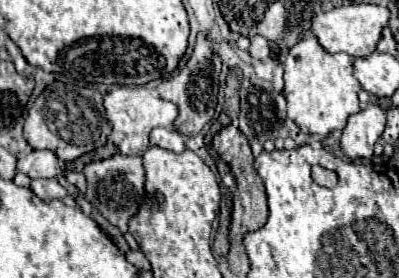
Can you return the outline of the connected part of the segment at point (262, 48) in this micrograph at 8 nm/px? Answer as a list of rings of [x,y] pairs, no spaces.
[[[255,36],[250,39],[251,46],[248,49],[249,53],[264,62],[270,61],[270,45],[266,38],[262,36]]]

